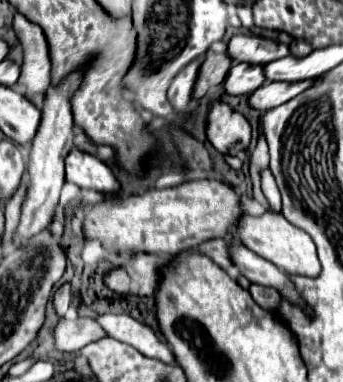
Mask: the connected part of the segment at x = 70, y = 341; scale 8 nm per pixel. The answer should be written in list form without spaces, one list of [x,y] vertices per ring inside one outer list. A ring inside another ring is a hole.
[[[62,318],[52,328],[54,346],[60,352],[78,352],[84,344],[104,338],[104,336],[106,334],[92,318],[74,318],[74,320]]]

